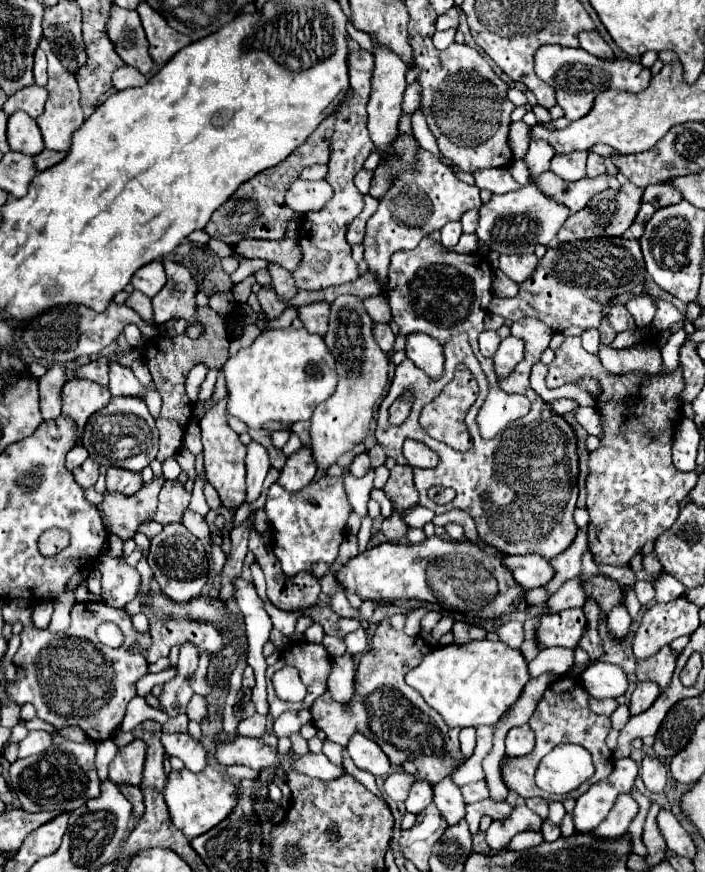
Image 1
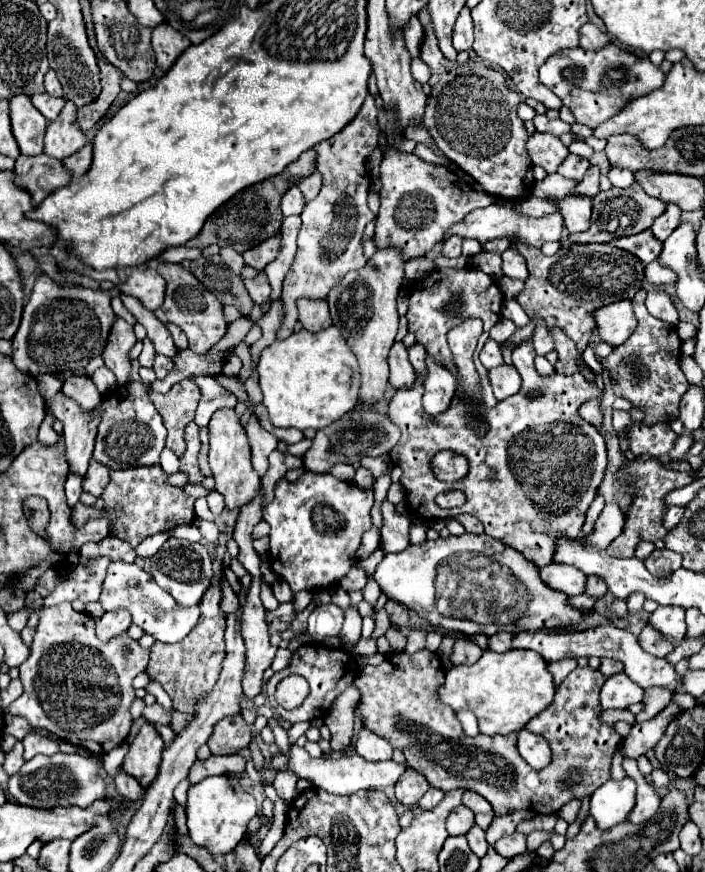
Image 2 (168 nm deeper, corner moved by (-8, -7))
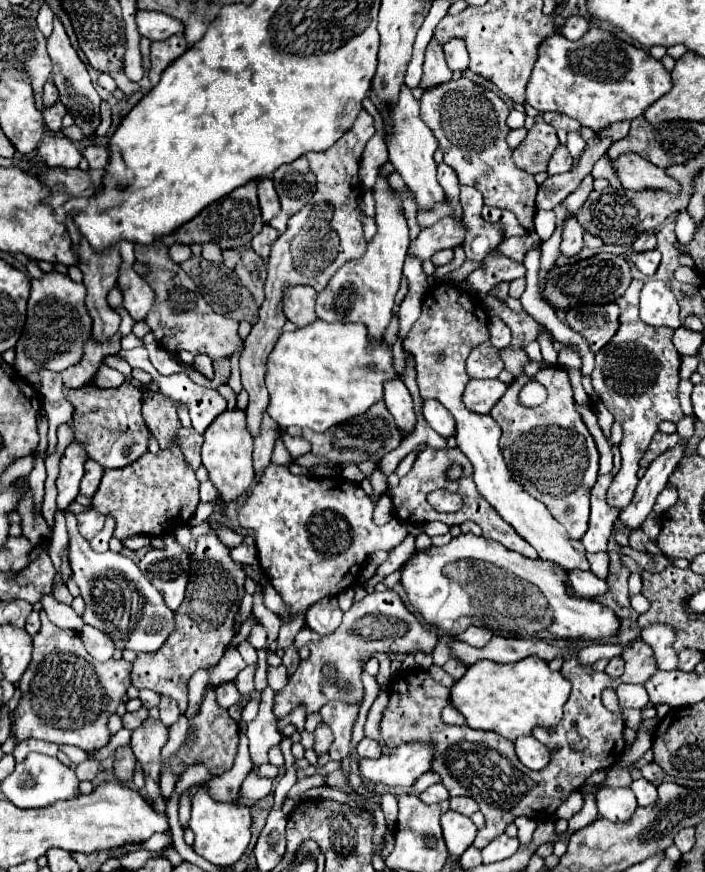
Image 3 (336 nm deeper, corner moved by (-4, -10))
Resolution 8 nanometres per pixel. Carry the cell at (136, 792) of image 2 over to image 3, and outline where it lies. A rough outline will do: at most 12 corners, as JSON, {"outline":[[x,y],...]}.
{"outline":[[130,744],[116,748],[116,780],[130,782],[136,758]]}

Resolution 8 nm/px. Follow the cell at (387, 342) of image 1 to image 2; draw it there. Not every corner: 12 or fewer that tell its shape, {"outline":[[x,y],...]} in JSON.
{"outline":[[394,343],[388,355],[390,385],[410,387],[416,379],[408,347]]}

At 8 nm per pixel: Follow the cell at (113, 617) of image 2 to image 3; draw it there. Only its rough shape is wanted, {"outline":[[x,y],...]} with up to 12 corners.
{"outline":[[84,626],[80,640],[88,654],[106,662],[114,642],[98,628]]}

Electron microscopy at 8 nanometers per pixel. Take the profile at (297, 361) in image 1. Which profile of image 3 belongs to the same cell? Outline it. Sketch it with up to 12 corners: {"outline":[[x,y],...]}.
{"outline":[[360,322],[284,332],[268,414],[326,432],[382,400],[392,346]]}

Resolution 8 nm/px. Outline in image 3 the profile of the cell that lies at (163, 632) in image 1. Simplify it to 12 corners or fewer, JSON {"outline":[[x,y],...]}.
{"outline":[[196,538],[178,630],[138,654],[132,684],[188,706],[186,684],[234,638],[242,564]]}

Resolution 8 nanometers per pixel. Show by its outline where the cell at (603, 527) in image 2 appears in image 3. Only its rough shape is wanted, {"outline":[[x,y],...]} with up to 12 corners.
{"outline":[[642,280],[596,352],[592,386],[624,432],[608,504],[626,508],[658,424],[684,418],[674,330],[640,320]]}

